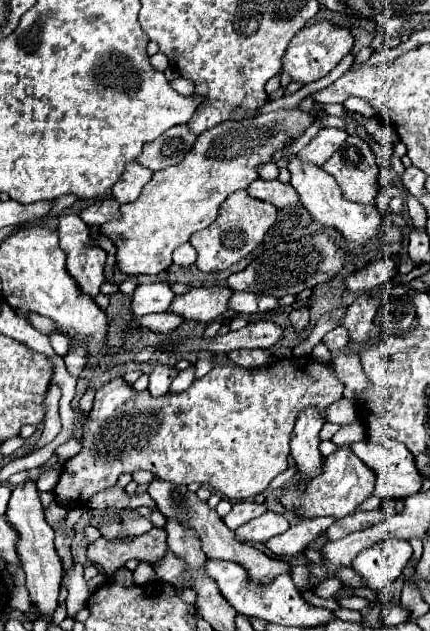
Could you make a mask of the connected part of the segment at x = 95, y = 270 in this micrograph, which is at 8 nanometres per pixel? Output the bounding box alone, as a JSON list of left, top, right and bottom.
[58,216,106,298]

